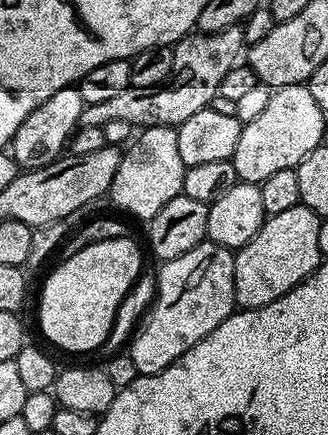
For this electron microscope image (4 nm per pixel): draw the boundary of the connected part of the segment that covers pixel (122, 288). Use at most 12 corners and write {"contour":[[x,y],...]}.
{"contour":[[131,235],[53,270],[40,328],[68,352],[101,347],[142,275]]}

